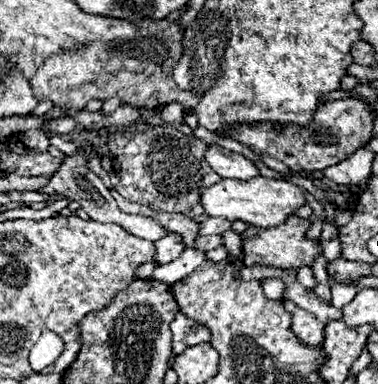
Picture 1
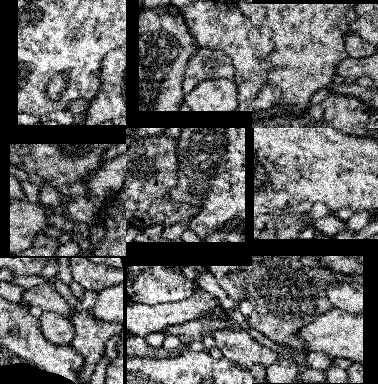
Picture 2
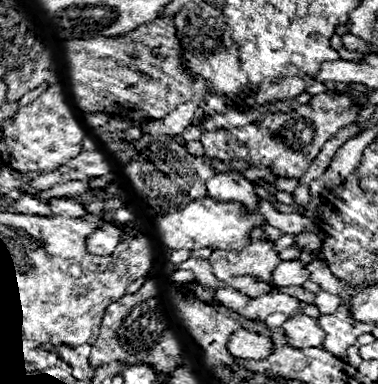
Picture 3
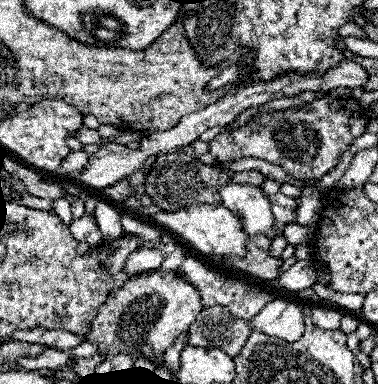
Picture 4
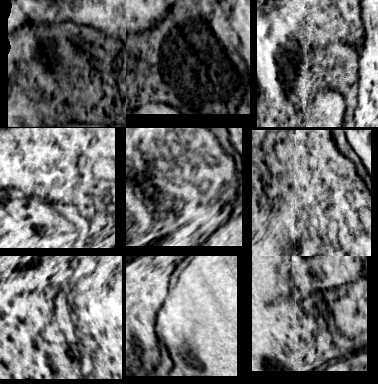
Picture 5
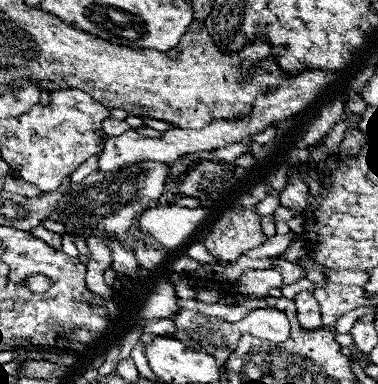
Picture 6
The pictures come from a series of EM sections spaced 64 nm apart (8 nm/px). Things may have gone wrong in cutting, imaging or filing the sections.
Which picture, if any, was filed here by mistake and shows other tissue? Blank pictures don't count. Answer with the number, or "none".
5

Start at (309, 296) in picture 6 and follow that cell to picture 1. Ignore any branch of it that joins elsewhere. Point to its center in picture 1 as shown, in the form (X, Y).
(311, 330)

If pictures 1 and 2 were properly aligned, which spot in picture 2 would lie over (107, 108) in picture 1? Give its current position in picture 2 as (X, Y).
(359, 215)

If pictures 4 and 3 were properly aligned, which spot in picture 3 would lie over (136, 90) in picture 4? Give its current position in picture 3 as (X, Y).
(126, 76)

